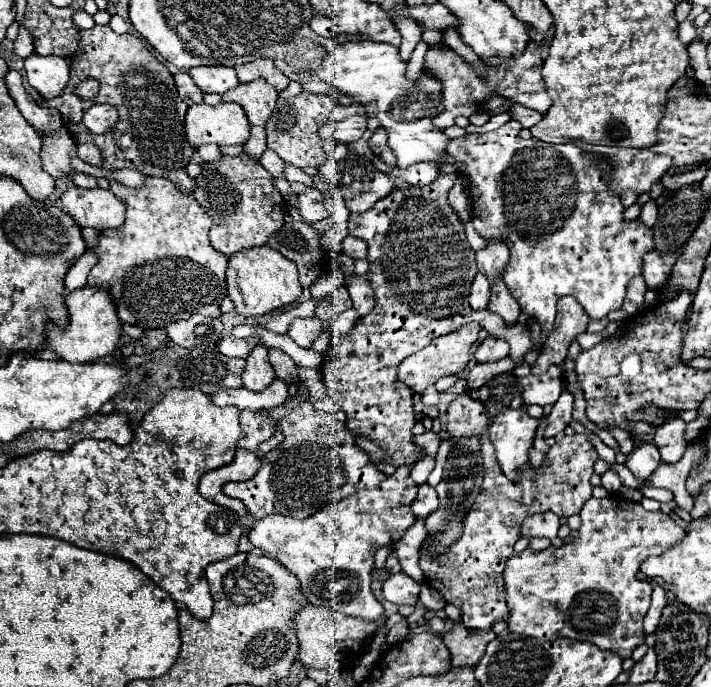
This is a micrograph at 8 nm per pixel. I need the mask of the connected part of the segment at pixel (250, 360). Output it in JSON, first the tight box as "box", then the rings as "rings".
{"box":[243,346,275,392],"rings":[[[255,346],[247,356],[247,366],[243,372],[243,386],[253,392],[265,390],[275,380],[275,370],[269,364],[269,348]]]}

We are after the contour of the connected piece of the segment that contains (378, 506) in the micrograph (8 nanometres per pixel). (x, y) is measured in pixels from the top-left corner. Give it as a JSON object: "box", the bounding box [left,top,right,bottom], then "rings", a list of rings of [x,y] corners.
{"box":[249,465,417,620],"rings":[[[412,465],[401,466],[377,488],[355,492],[305,520],[281,514],[265,516],[249,532],[249,540],[299,578],[301,592],[311,604],[327,606],[353,618],[375,620],[383,614],[383,606],[371,592],[373,556],[379,548],[391,548],[399,542],[415,522],[411,504],[417,496],[417,484],[409,476],[411,468]]]}

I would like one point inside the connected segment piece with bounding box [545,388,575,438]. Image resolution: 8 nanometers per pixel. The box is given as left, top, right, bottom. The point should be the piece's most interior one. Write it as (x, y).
(560, 416)

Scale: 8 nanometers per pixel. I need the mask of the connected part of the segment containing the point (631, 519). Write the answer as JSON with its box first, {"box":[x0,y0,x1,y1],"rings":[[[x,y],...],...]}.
{"box":[503,496,685,658],"rings":[[[611,496],[611,498],[603,498],[603,500],[597,500],[597,498],[591,498],[585,502],[583,510],[581,510],[581,528],[579,528],[579,536],[573,540],[573,542],[567,542],[563,544],[561,548],[545,548],[541,552],[533,552],[533,550],[523,550],[521,554],[513,554],[507,564],[505,564],[505,572],[503,572],[503,580],[505,580],[505,592],[507,592],[507,604],[509,604],[509,618],[507,618],[507,624],[509,624],[509,632],[517,632],[517,634],[523,634],[523,636],[531,636],[531,638],[541,638],[541,640],[557,640],[557,638],[573,638],[577,642],[589,642],[589,644],[595,644],[599,646],[601,650],[611,650],[611,652],[617,652],[621,658],[631,658],[631,652],[643,642],[645,634],[643,634],[643,618],[651,606],[651,584],[647,580],[637,580],[637,572],[639,572],[639,566],[643,564],[645,558],[649,556],[659,556],[663,550],[669,550],[673,548],[673,544],[679,544],[685,536],[683,528],[679,528],[675,524],[675,520],[671,516],[667,516],[665,512],[657,510],[657,512],[647,512],[643,510],[643,506],[639,502],[629,502],[629,500],[623,500],[619,496]]]}

